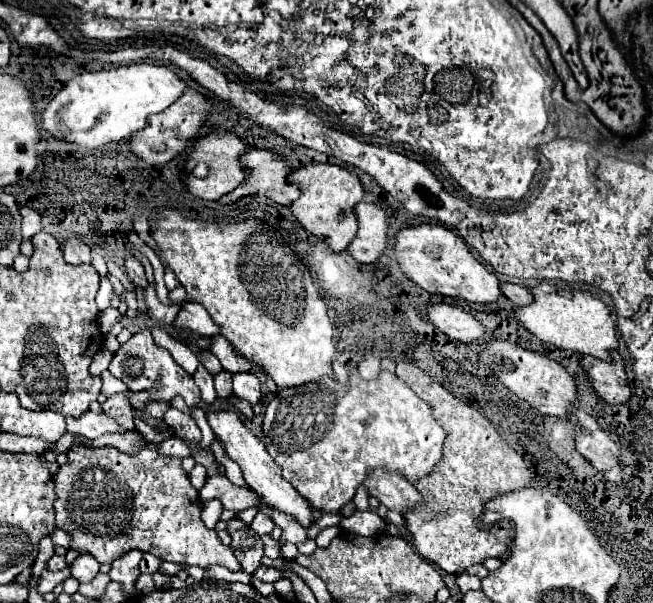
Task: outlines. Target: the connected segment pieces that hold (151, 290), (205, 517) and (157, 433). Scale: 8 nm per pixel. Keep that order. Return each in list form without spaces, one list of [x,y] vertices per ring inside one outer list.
[[[147,286],[145,288],[145,302],[149,306],[149,314],[159,322],[159,324],[171,324],[179,312],[179,306],[163,306],[157,300],[155,294],[155,286]]]
[[[209,500],[209,502],[203,502],[203,510],[201,510],[201,520],[207,528],[215,528],[215,524],[221,520],[221,512],[223,512],[223,506],[219,500]]]
[[[135,416],[135,430],[137,430],[147,442],[151,442],[151,444],[159,444],[159,442],[163,442],[165,438],[171,438],[171,436],[173,436],[171,428],[159,430],[159,428],[151,426],[149,422],[145,422],[145,420],[139,418],[139,416]]]

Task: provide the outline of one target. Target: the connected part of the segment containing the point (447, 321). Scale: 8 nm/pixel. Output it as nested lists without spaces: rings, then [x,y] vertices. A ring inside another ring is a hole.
[[[429,304],[425,308],[427,320],[445,336],[463,344],[479,344],[485,338],[483,326],[463,308],[449,304]]]

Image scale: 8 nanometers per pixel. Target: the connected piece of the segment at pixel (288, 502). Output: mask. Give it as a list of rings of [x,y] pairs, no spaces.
[[[211,412],[211,414],[207,416],[207,420],[209,420],[209,424],[211,424],[211,428],[213,428],[215,436],[217,436],[217,440],[223,444],[227,456],[229,456],[231,460],[235,460],[235,462],[241,466],[247,484],[249,484],[269,506],[273,506],[273,508],[277,508],[277,510],[281,510],[281,512],[293,516],[303,528],[309,528],[309,526],[315,522],[315,518],[317,518],[313,506],[311,506],[303,496],[299,496],[299,492],[297,492],[289,482],[283,480],[281,468],[279,468],[279,466],[275,464],[275,460],[269,456],[265,444],[241,422],[239,414],[237,414],[237,412]]]

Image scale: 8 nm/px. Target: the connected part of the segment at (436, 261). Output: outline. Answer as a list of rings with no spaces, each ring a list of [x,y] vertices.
[[[419,224],[401,228],[395,234],[395,256],[401,272],[429,294],[463,298],[467,302],[495,302],[501,298],[499,280],[479,260],[473,258],[467,244],[449,228],[439,224]]]

